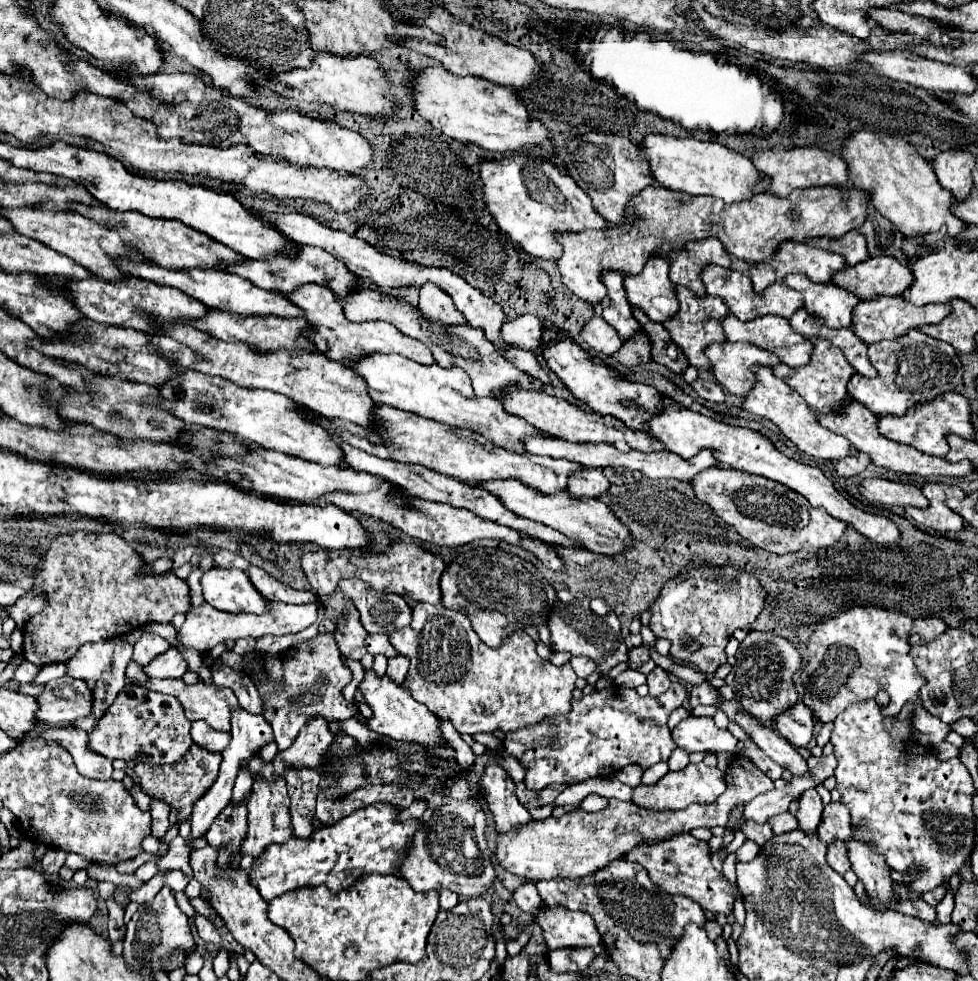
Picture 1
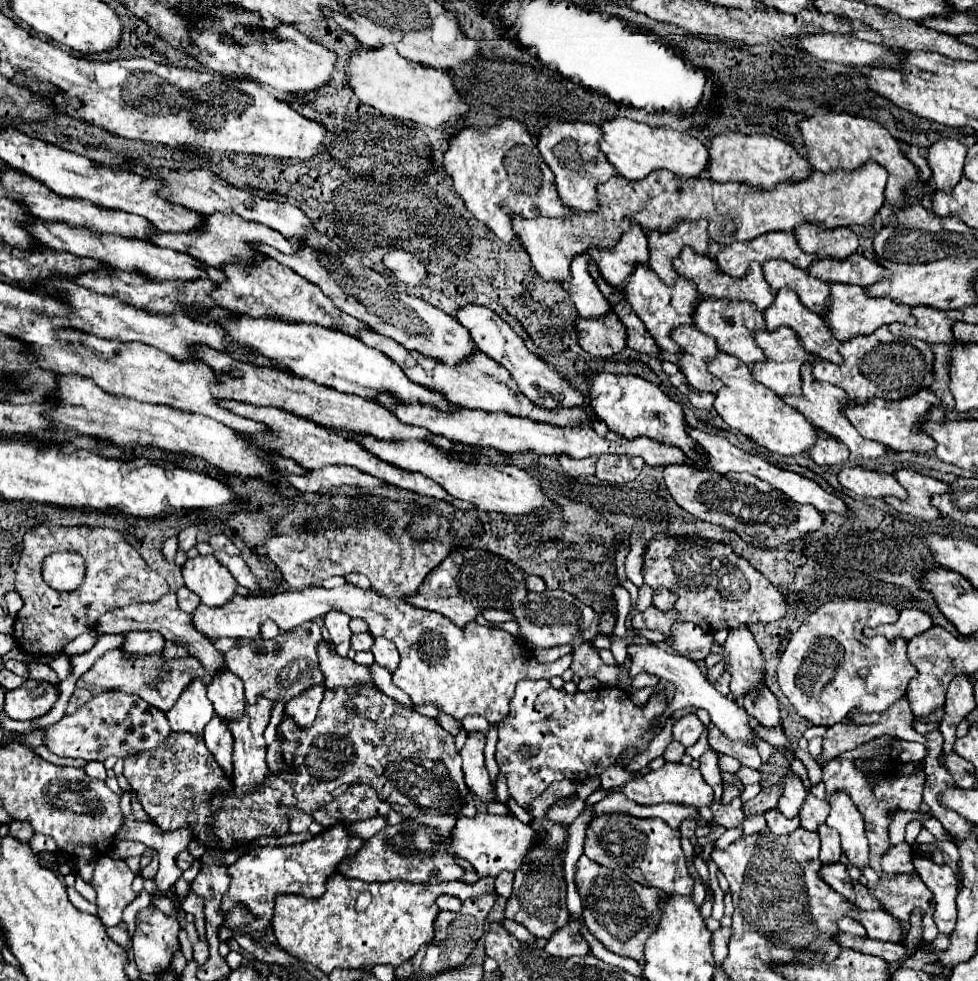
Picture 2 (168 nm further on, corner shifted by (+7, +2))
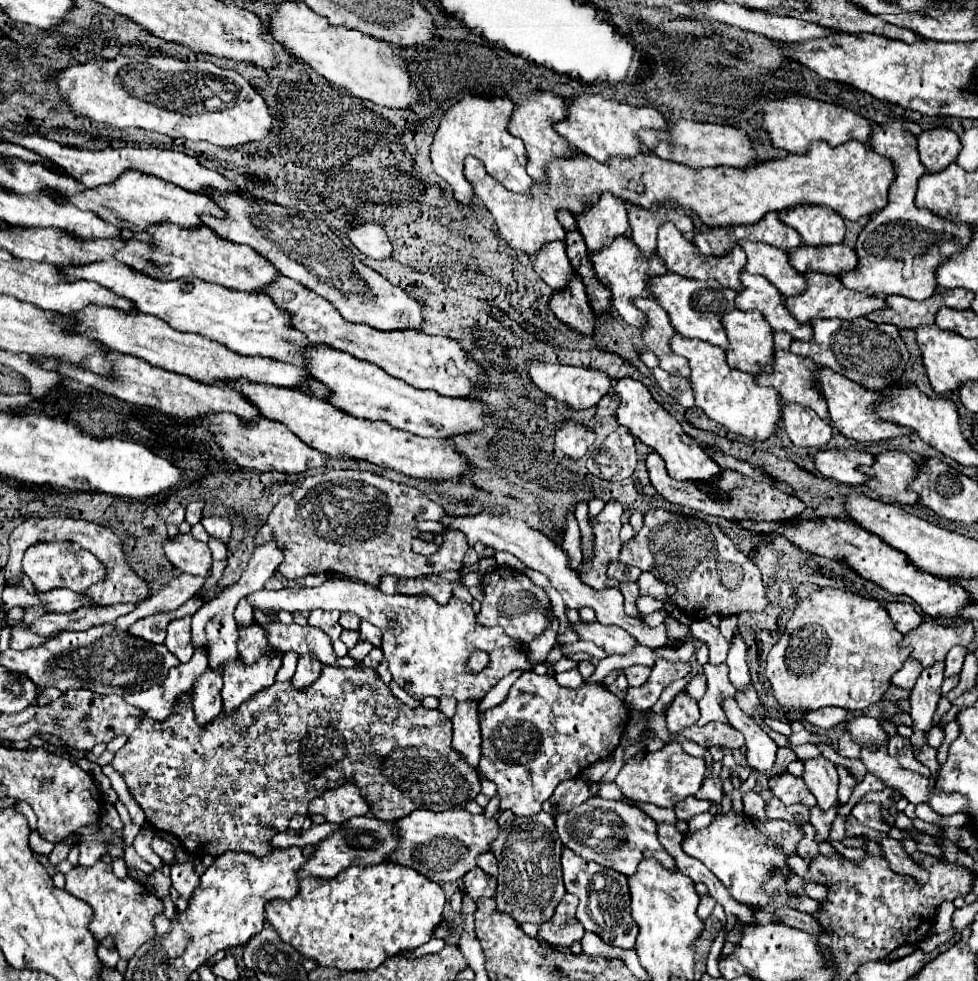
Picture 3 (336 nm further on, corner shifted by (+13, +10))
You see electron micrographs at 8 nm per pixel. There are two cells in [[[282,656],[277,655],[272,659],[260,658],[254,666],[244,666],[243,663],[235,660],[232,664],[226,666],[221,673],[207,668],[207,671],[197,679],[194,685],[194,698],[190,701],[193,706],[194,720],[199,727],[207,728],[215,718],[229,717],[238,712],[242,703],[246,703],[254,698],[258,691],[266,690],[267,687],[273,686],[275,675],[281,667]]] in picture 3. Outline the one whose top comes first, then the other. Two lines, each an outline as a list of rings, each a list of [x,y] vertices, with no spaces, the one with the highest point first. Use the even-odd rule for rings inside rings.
[[[282,656],[272,659],[260,658],[254,666],[244,666],[235,660],[222,672],[223,688],[221,717],[229,717],[238,712],[242,703],[254,698],[258,691],[273,686],[275,675],[281,667]]]
[[[207,668],[207,671],[197,679],[194,685],[194,698],[190,701],[193,706],[194,720],[199,727],[207,728],[215,718],[222,714],[223,688],[222,673]]]

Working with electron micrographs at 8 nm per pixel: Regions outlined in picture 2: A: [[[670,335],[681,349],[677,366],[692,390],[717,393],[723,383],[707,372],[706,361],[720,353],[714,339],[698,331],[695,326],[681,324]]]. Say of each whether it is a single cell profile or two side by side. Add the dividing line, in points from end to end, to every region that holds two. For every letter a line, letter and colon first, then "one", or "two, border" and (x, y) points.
A: one

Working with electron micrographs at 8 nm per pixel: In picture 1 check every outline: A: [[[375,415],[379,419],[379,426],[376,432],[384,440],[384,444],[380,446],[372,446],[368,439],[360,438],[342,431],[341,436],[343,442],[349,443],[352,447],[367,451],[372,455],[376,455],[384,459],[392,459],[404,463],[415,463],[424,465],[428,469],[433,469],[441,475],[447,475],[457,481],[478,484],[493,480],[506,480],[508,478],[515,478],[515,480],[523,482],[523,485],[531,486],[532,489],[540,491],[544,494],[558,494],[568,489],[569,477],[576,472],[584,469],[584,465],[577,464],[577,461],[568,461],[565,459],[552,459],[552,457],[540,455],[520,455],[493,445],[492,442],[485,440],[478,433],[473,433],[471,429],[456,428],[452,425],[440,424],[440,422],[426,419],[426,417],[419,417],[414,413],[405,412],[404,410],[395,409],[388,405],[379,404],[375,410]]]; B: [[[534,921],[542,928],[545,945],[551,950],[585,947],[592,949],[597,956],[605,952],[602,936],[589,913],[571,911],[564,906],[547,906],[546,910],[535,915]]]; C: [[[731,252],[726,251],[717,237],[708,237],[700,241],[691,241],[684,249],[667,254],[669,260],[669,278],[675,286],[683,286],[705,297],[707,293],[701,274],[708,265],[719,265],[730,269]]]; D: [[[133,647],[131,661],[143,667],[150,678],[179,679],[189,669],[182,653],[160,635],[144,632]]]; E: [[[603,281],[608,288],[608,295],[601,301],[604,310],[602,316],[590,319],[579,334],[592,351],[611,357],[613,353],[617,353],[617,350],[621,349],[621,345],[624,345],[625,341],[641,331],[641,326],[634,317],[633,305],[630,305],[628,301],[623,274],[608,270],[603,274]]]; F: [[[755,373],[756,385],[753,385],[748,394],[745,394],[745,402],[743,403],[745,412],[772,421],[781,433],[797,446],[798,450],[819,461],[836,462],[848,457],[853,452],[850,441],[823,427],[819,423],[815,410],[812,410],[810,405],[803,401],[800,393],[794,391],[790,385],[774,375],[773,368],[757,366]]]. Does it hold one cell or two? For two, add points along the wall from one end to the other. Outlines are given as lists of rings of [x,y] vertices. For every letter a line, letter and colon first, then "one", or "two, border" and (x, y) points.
A: one
B: one
C: one
D: two, border (170, 646), (156, 656), (143, 667)
E: two, border (600, 316), (613, 328), (624, 341)
F: one

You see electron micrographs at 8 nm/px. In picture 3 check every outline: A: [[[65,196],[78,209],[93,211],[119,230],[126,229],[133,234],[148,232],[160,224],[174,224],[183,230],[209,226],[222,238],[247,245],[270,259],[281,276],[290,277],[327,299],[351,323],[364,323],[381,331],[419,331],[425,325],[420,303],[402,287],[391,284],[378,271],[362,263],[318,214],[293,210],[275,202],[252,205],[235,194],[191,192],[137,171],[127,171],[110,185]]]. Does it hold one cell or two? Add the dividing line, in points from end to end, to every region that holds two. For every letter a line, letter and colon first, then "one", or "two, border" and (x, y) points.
A: two, border (204, 193), (211, 197), (226, 213), (225, 217), (204, 216), (201, 219), (204, 225)

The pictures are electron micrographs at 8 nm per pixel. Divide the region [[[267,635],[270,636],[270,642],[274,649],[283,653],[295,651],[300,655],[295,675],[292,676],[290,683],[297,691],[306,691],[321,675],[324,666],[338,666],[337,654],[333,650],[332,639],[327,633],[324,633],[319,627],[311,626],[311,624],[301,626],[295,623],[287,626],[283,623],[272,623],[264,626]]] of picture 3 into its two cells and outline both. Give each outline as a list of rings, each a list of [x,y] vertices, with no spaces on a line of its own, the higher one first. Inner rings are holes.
[[[272,623],[264,626],[274,649],[283,653],[295,651],[301,655],[310,655],[318,659],[323,666],[338,666],[337,654],[333,650],[332,639],[319,627],[311,624],[301,626],[295,623],[287,626],[283,623]]]
[[[301,655],[297,663],[295,675],[290,680],[291,685],[297,691],[306,691],[319,679],[323,667],[318,659],[311,658],[310,655]]]

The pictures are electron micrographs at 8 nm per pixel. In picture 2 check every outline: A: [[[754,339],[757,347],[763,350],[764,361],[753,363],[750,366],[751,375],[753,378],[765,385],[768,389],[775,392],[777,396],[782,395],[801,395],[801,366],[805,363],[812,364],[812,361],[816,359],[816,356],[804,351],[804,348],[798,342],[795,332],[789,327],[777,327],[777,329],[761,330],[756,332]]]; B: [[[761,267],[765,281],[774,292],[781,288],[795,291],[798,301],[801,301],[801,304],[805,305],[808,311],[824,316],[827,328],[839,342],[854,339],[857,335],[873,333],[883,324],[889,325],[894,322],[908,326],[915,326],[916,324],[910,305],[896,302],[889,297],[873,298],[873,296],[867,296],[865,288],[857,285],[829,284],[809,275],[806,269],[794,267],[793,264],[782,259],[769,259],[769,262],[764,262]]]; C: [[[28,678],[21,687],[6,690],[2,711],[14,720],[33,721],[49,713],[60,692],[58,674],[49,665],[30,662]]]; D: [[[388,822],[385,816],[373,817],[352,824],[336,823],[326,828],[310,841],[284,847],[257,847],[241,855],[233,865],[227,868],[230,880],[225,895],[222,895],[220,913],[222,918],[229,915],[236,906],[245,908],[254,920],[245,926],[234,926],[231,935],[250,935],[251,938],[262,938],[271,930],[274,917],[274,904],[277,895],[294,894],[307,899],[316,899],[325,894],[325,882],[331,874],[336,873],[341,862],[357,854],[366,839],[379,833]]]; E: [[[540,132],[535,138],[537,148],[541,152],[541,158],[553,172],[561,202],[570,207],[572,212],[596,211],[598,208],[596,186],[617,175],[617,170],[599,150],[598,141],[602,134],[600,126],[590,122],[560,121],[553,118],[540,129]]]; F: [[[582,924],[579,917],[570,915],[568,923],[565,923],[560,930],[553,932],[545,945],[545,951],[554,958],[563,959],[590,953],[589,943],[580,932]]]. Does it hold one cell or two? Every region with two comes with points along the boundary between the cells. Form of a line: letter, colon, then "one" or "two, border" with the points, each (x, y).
A: one
B: two, border (830, 284), (827, 300), (824, 315)
C: two, border (28, 678), (41, 679), (56, 685)
D: two, border (348, 824), (346, 827), (348, 834), (365, 840)
E: one
F: one

